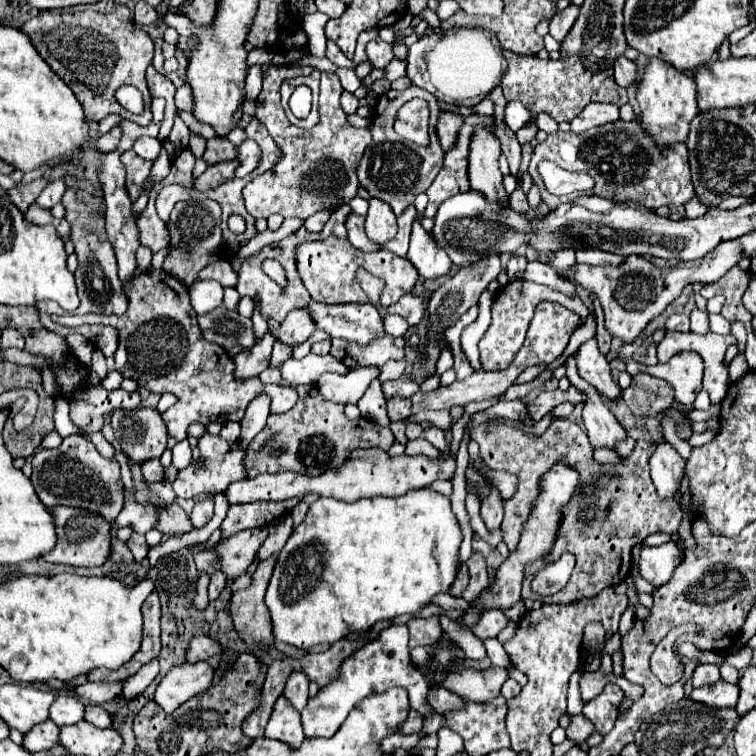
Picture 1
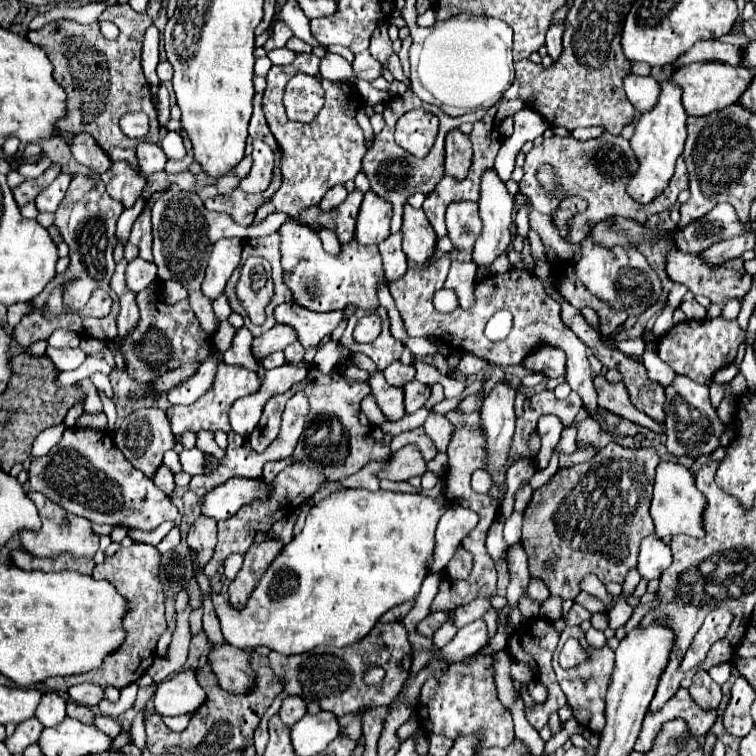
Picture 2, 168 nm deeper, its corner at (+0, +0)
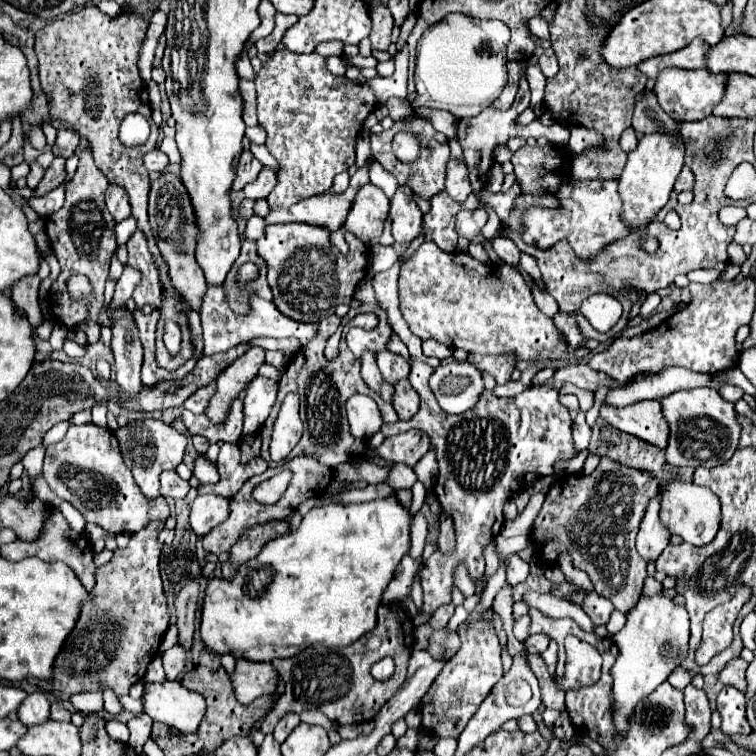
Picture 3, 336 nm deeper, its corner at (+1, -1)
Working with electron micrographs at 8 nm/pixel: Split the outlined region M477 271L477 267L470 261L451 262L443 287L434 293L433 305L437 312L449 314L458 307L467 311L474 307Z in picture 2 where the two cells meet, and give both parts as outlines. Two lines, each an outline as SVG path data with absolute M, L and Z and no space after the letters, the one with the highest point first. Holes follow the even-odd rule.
M451 262L448 277L444 280L443 287L456 291L459 299L459 307L462 310L470 310L476 304L474 292L477 283L478 269L469 262Z
M442 287L434 293L433 305L437 312L449 314L459 307L459 299L455 290Z

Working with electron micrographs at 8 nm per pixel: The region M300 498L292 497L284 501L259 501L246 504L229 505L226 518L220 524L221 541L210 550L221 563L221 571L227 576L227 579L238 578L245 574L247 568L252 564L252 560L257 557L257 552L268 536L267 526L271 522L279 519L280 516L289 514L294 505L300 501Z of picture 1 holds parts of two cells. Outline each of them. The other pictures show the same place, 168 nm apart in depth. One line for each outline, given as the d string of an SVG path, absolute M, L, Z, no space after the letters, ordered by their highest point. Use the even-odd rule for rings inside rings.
M292 497L284 501L259 501L229 505L226 518L220 524L221 542L248 529L265 528L280 516L289 514L300 498Z
M267 527L248 529L226 541L218 542L210 551L219 559L221 571L227 579L238 578L241 574L245 574L252 560L257 557L257 552L267 536Z

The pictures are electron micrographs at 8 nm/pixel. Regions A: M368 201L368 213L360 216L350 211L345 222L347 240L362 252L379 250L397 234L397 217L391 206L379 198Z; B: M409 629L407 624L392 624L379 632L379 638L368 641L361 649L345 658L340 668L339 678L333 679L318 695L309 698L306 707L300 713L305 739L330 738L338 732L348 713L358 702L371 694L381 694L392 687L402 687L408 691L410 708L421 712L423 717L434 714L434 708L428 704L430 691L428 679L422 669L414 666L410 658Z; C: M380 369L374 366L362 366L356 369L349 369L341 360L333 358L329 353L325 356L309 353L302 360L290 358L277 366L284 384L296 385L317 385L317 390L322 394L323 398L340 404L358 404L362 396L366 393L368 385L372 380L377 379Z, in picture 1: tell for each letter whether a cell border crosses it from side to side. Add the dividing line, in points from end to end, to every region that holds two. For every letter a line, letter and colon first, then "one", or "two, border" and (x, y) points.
A: two, border (365, 217), (365, 233), (380, 247)
B: one
C: two, border (349, 371), (344, 374), (325, 372), (317, 380), (317, 384)

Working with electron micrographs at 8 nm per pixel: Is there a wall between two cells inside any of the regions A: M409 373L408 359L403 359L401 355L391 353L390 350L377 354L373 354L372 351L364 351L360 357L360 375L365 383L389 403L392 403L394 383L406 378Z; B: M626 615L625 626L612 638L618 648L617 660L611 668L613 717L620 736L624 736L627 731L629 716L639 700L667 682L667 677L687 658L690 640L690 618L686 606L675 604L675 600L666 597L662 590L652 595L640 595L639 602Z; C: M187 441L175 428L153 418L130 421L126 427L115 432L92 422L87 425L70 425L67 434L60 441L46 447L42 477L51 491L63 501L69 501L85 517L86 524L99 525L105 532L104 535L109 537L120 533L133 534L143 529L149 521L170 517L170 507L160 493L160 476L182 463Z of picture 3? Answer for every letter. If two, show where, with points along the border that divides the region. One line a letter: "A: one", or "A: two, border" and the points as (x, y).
A: two, border (376, 354), (375, 362), (380, 374), (392, 385)
B: one
C: two, border (114, 432), (113, 434), (118, 443), (122, 459), (140, 491), (148, 499), (160, 496)

